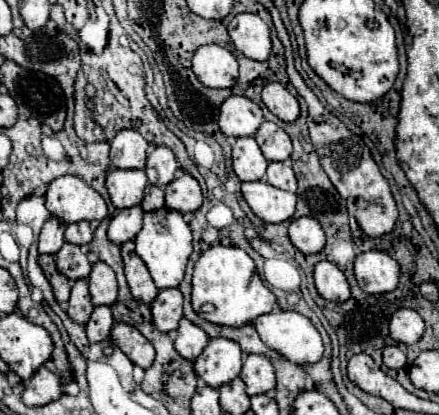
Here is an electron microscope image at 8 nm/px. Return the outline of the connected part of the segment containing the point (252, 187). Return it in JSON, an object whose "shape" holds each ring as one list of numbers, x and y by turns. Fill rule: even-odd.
{"shape":[[264,179,242,183,242,197,264,223,282,223,296,211,296,195,272,187]]}

